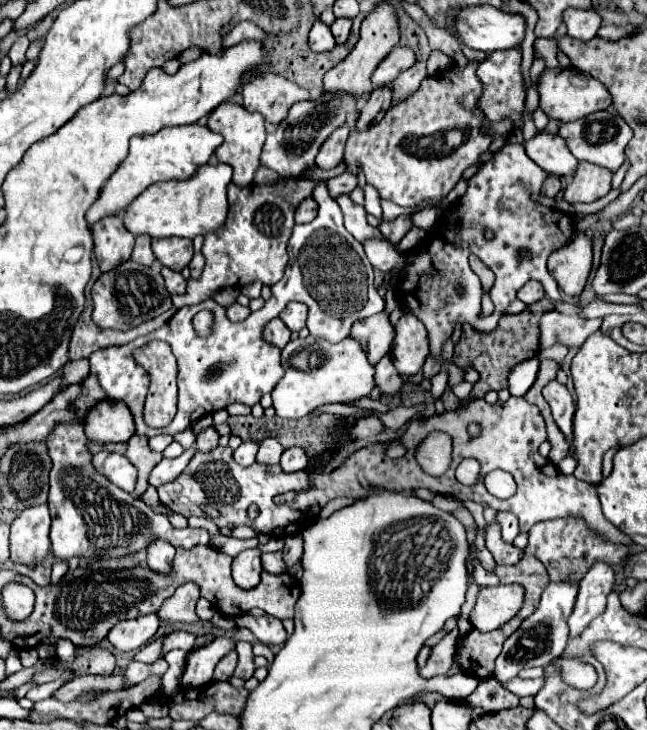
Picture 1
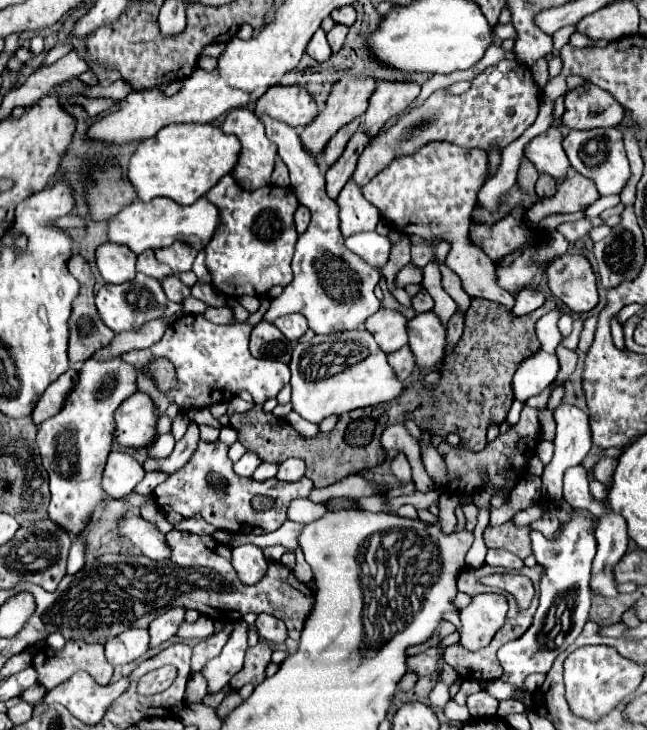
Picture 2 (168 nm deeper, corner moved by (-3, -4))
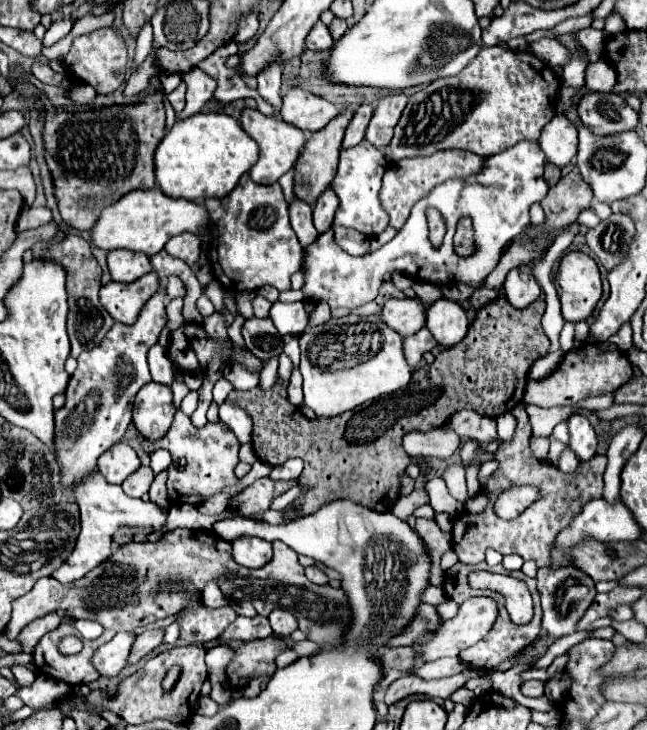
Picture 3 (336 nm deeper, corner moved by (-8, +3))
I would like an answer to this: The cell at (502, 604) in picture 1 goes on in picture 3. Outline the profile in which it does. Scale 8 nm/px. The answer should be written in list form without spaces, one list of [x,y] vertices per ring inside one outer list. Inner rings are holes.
[[[469,598],[465,604],[459,606],[459,612],[455,618],[447,620],[441,624],[439,630],[435,630],[421,646],[421,656],[425,662],[429,660],[437,660],[443,656],[457,656],[461,650],[477,644],[481,638],[487,636],[489,626],[493,626],[493,620],[497,618],[497,606],[495,600],[491,598]]]

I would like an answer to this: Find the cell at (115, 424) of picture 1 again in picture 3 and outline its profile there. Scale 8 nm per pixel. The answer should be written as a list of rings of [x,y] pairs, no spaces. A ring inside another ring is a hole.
[[[149,382],[137,392],[133,424],[137,426],[141,436],[149,436],[149,440],[159,440],[169,430],[175,412],[177,408],[173,406],[171,388],[165,384]]]

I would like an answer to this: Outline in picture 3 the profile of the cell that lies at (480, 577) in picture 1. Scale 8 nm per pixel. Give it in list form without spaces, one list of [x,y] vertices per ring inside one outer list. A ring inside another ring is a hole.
[[[445,600],[443,604],[437,606],[437,612],[439,612],[441,620],[449,620],[449,618],[453,618],[453,616],[457,614],[457,610],[459,610],[459,606],[457,606],[455,600]]]

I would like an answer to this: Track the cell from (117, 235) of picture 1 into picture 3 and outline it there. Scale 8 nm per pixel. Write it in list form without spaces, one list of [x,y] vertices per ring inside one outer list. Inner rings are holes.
[[[109,252],[107,264],[115,282],[135,282],[137,278],[153,272],[149,258],[141,256],[139,252]]]

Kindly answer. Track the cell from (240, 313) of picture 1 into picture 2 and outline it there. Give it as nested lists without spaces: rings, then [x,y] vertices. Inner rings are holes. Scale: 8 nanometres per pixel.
[[[210,307],[210,309],[206,309],[206,311],[204,311],[204,317],[206,317],[206,319],[210,319],[212,323],[228,325],[228,323],[232,323],[232,321],[234,321],[234,311],[232,311],[230,307],[220,307],[220,309]]]

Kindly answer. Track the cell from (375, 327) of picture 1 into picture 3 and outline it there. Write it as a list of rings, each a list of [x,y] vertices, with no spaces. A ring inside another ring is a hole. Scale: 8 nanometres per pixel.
[[[401,298],[401,300],[387,300],[383,306],[383,320],[393,326],[403,338],[419,332],[425,324],[427,306],[417,298]]]

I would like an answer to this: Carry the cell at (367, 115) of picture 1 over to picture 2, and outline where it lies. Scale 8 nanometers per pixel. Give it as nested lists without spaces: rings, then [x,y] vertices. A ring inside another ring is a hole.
[[[356,131],[352,135],[352,139],[348,141],[344,153],[340,155],[340,159],[326,171],[326,191],[332,199],[338,197],[340,189],[346,185],[346,181],[350,179],[352,171],[356,169],[356,161],[360,157],[360,153],[364,151],[364,147],[368,145],[370,135],[366,131]]]

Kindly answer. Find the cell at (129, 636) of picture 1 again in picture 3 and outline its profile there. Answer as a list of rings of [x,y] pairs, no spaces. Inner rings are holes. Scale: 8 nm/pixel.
[[[119,632],[111,642],[97,648],[93,654],[93,668],[101,676],[117,676],[125,668],[125,660],[129,656],[129,648],[135,636],[131,632]]]

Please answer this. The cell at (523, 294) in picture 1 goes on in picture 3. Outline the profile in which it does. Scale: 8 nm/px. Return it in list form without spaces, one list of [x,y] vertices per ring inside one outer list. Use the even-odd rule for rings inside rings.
[[[521,266],[521,268],[515,268],[507,274],[505,282],[503,282],[503,288],[505,288],[505,296],[507,300],[515,306],[515,308],[527,308],[531,302],[535,302],[541,294],[541,288],[537,284],[537,280],[533,278],[531,274],[531,268],[529,266]]]

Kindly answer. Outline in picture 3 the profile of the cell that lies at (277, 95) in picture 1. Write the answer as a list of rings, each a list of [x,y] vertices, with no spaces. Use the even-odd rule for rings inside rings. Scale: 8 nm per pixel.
[[[291,88],[283,98],[281,118],[301,130],[317,132],[339,114],[337,106],[301,88]]]

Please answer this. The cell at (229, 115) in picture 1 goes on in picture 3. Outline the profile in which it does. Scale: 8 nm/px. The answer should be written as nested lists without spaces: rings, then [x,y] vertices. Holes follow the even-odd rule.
[[[245,108],[243,114],[241,114],[241,126],[259,144],[259,150],[261,150],[257,164],[249,170],[249,176],[257,184],[273,184],[285,172],[289,172],[295,166],[295,162],[297,162],[297,158],[299,158],[299,154],[301,154],[301,150],[307,142],[303,130],[297,130],[293,124],[287,124],[281,118],[261,116],[261,112],[249,110],[249,108]]]

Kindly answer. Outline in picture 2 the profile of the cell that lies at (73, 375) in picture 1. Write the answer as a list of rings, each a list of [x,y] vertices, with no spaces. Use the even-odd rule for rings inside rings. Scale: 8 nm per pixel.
[[[68,369],[66,373],[62,373],[62,375],[52,383],[52,387],[46,389],[46,393],[40,397],[38,405],[36,405],[34,411],[32,411],[32,421],[34,421],[36,427],[38,427],[40,423],[44,423],[46,419],[50,419],[52,415],[58,415],[58,413],[62,411],[64,401],[66,401],[66,397],[68,397],[68,393],[72,391],[76,377],[78,377],[78,371]]]

